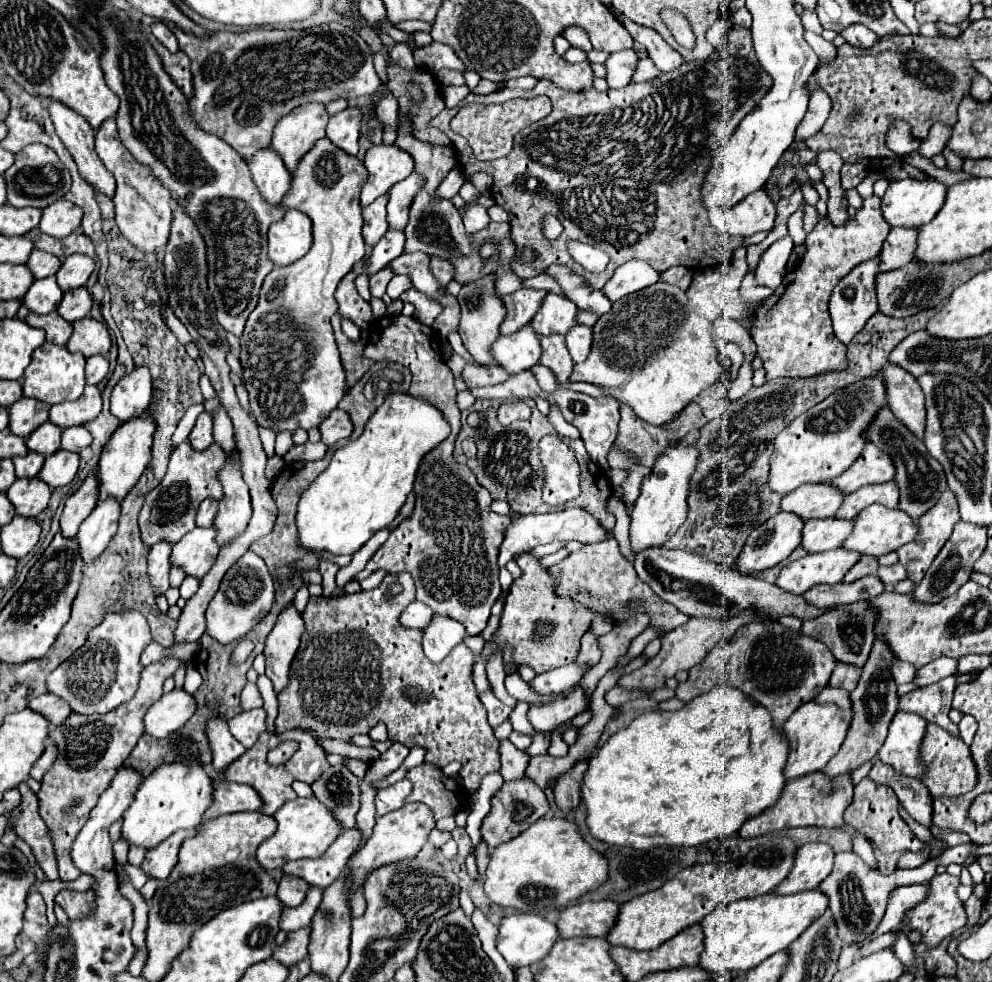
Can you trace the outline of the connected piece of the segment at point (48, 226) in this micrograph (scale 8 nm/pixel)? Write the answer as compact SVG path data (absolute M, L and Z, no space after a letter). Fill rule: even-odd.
M56 201L50 207L46 207L42 211L42 219L40 219L40 231L50 235L50 237L66 237L70 235L82 221L82 209L70 201Z

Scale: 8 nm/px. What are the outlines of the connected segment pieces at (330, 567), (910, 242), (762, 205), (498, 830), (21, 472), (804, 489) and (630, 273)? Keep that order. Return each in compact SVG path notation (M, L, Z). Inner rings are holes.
M322 559L319 566L319 572L322 575L323 596L330 597L333 591L337 588L335 577L339 570L339 566L328 560Z
M892 227L886 237L886 243L882 245L880 271L890 271L908 265L914 259L914 239L918 239L918 229Z
M762 189L750 193L746 199L742 199L742 203L736 203L734 207L724 209L722 213L722 231L726 231L728 235L750 237L754 233L768 231L774 227L776 205Z
M518 779L512 783L504 783L502 789L494 795L492 799L492 809L490 815L484 817L482 821L482 839L488 843L490 849L498 847L500 843L506 843L510 839L514 839L516 835L520 835L526 827L530 827L534 821L538 821L540 817L544 817L550 809L550 803L544 795L542 789L538 789L530 779Z
M28 451L28 455L14 457L12 461L16 465L16 477L36 477L44 465L44 455L36 455L34 451Z
M806 483L794 489L790 495L782 497L782 511L792 511L802 519L828 517L842 505L842 491L830 483Z
M630 259L614 271L612 279L604 285L602 291L606 293L606 297L610 301L616 301L616 299L622 299L634 291L650 287L658 279L660 279L660 273L654 271L650 267L650 263L646 263L644 259Z

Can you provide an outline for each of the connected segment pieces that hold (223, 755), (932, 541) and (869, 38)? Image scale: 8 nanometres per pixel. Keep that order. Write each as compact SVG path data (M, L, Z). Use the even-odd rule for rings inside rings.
M212 719L206 727L206 733L210 737L210 747L212 747L212 767L218 775L224 775L226 767L234 763L234 759L244 755L242 743L238 743L232 733L228 731L228 723L224 719Z
M946 491L938 503L918 519L918 537L896 551L900 563L908 569L908 579L920 583L940 547L950 537L954 523L958 521L958 499L954 499L952 491Z
M854 23L852 27L846 27L846 31L842 31L840 35L846 39L846 43L850 43L854 47L870 47L878 39L868 27L862 27L858 23Z

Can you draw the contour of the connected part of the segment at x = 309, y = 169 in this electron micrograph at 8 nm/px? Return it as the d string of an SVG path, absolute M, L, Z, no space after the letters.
M320 139L314 147L302 155L294 175L290 179L290 191L282 205L286 209L294 207L304 211L312 219L312 247L310 251L290 263L288 267L274 267L260 289L260 301L252 315L248 317L244 335L240 337L242 351L240 363L244 367L244 387L250 395L250 407L258 425L270 427L278 431L294 431L298 427L312 429L322 423L322 419L338 407L346 393L346 371L342 367L334 331L330 325L332 315L338 311L338 301L334 297L336 285L340 279L354 267L354 263L362 261L366 253L366 243L362 239L362 209L360 209L360 189L366 183L366 167L364 161L346 155L340 147L334 147L330 139Z

